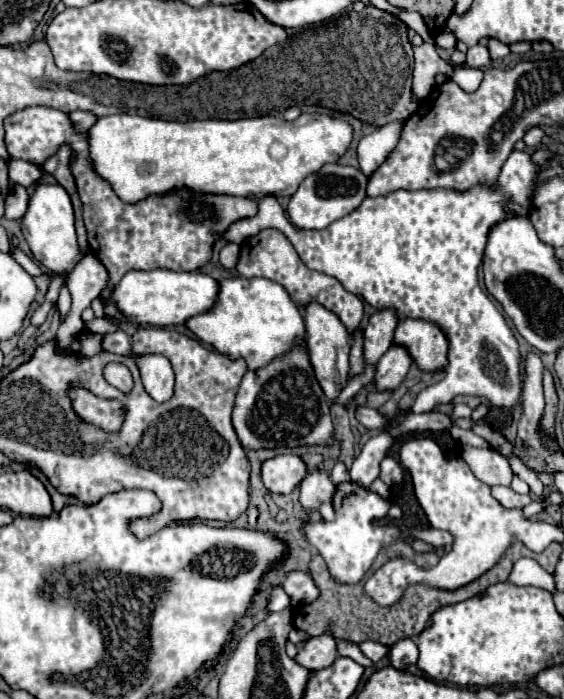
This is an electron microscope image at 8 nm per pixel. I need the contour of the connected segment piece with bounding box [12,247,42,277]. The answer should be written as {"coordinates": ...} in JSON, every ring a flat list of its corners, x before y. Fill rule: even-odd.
{"coordinates":[[14,247,14,249,12,249,12,257,14,257,14,259,16,259,16,261,18,261,18,263,20,263,20,265,22,265,30,275,32,275,32,277,42,275,42,271,38,269,38,265,36,265,36,263,26,255,26,253,22,253,18,247]]}

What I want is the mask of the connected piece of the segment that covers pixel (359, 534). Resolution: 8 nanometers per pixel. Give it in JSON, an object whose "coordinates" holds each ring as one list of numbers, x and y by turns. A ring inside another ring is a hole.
{"coordinates":[[354,481,336,485,336,493,332,497,332,507,336,513,334,521,310,521,308,519,308,521,304,521,304,533,306,533,308,543,312,547,316,547,320,557,326,559,330,573,340,583,358,583,366,575,366,571,372,567,378,553,396,541,406,541,408,537,412,537,412,539,420,539,436,549,444,549,444,547,452,545,450,533,444,533,438,529,414,529,414,527,400,529,398,525,390,523,388,521,390,501]]}

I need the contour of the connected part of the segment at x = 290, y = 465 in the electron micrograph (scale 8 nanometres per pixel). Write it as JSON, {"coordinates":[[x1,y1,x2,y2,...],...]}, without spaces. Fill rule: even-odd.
{"coordinates":[[276,455,262,463,262,483,270,493,292,493,304,479,306,465,298,455]]}

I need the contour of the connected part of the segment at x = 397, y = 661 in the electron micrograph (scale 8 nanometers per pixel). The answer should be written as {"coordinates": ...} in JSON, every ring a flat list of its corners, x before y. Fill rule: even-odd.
{"coordinates":[[412,639,398,641,396,645,392,645,392,649,388,649,386,659,394,669,402,671,402,669,406,669,418,661,418,647]]}

